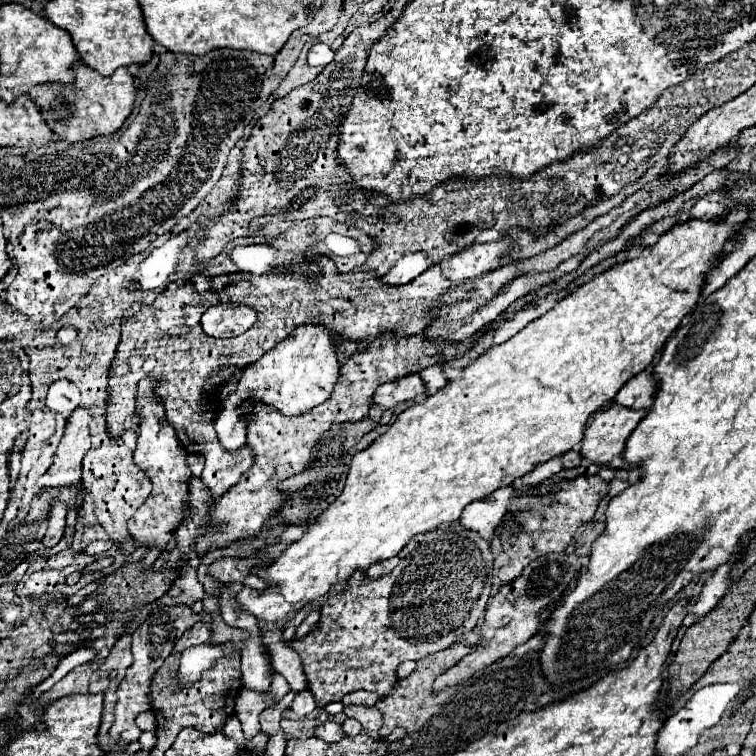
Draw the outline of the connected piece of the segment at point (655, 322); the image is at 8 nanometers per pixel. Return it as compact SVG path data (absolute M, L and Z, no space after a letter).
M738 205L734 207L726 219L722 223L716 223L716 221L700 221L700 219L690 219L686 223L680 223L680 225L674 225L668 233L664 233L658 243L654 247L650 247L648 255L640 255L636 259L628 259L620 265L614 265L610 267L608 271L596 275L592 281L584 283L582 287L578 287L574 293L570 293L568 297L560 299L548 313L544 313L542 317L530 321L524 329L520 329L514 337L510 337L506 343L500 343L496 347L490 347L486 353L482 353L474 363L470 363L464 373L462 373L462 379L456 379L456 381L448 381L442 389L438 389L434 395L428 395L424 401L408 407L406 411L402 411L396 421L388 427L388 431L384 435L380 435L378 439L372 441L370 447L366 447L364 451L358 451L352 455L352 463L350 463L350 471L348 471L348 477L346 477L346 485L340 493L340 497L330 503L312 523L306 525L306 531L302 535L302 539L290 543L278 559L274 559L274 563L270 563L268 567L254 567L254 575L268 581L268 587L258 591L258 589L242 589L238 595L236 595L236 601L238 601L238 607L240 611L246 611L246 613L252 613L258 621L280 621L296 611L300 611L304 605L308 603L314 603L318 597L324 597L328 595L328 591L338 585L338 583L346 583L354 571L362 571L366 573L370 565L374 563L380 563L384 559L390 559L390 557L396 557L404 545L414 539L418 533L426 533L426 531L432 531L436 529L438 525L442 523L454 523L458 521L458 517L462 515L464 507L472 501L478 501L478 499L484 499L488 497L490 493L494 493L496 489L500 487L508 487L512 485L514 479L522 477L524 473L532 471L536 465L552 459L552 457L558 457L558 455L564 455L566 451L574 449L580 441L582 441L582 431L588 423L588 417L594 415L594 411L602 409L602 405L610 403L614 399L614 395L622 389L622 385L638 375L640 371L644 371L650 363L652 363L652 357L654 353L666 343L666 339L672 335L672 331L680 325L682 317L688 315L694 307L694 303L698 301L698 295L700 295L700 289L702 289L702 279L704 279L704 273L714 267L718 255L722 255L722 249L724 249L724 243L728 239L732 239L740 225L748 219L748 207L744 205Z

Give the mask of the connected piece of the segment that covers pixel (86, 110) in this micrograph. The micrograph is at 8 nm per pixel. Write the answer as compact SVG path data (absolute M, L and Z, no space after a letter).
M82 61L74 65L76 79L70 85L34 85L30 89L30 99L38 105L46 125L56 131L56 135L64 141L86 141L98 135L114 133L122 127L124 119L130 115L134 107L134 81L126 67L118 67L112 75L102 77Z

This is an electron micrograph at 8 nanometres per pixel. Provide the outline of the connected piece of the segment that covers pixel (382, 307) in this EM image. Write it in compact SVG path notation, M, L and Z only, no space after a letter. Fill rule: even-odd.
M502 237L498 241L488 241L488 243L474 243L470 247L466 247L460 253L450 255L448 259L444 259L442 263L432 265L430 269L426 269L422 275L418 275L414 281L406 283L406 285L382 285L382 277L378 277L374 271L352 271L352 273L338 273L338 269L334 267L334 261L328 259L326 255L322 255L320 259L316 259L314 263L320 267L322 275L310 275L310 261L298 263L292 269L276 269L278 273L264 273L264 275L252 275L252 273L236 273L238 281L226 285L220 291L206 291L206 293L198 293L194 287L194 281L184 281L182 285L176 285L176 289L166 289L162 293L158 293L158 297L146 305L140 305L140 311L136 311L130 317L122 319L122 339L120 345L116 349L116 357L110 365L110 397L108 397L108 411L106 411L106 419L108 419L108 429L112 435L122 435L124 431L132 429L136 431L136 407L134 407L134 395L136 395L136 373L140 373L140 377L146 377L146 361L154 361L154 369L148 373L152 377L160 379L158 385L158 397L162 399L168 421L176 431L184 430L188 437L178 437L180 443L185 447L188 453L201 454L204 456L205 464L200 475L202 483L210 489L212 497L220 497L226 489L230 489L232 485L238 483L240 475L246 473L246 469L252 467L252 451L244 445L238 453L226 453L226 449L218 441L216 431L213 427L213 420L217 416L215 414L220 409L216 399L204 399L202 387L204 387L204 379L218 371L224 365L238 365L238 367L246 367L254 361L258 361L266 351L270 351L272 347L276 347L282 339L286 339L290 335L290 325L304 325L304 323L320 323L326 325L334 331L338 331L342 335L342 339L354 339L354 341L362 341L368 335L378 337L384 331L394 331L396 337L404 337L404 335L418 335L422 333L422 329L426 329L426 309L434 309L434 301L438 301L442 297L442 293L446 293L446 289L454 287L454 285L462 285L462 281L474 281L474 277L482 277L482 273L488 273L490 269L498 269L502 265L508 263L508 255L504 251L508 251L512 245L512 241L508 237ZM228 301L236 301L236 303L246 303L252 305L258 311L258 321L256 325L246 331L244 335L238 335L234 339L214 339L208 337L202 327L200 327L200 317L202 313L214 305L214 303L228 303Z

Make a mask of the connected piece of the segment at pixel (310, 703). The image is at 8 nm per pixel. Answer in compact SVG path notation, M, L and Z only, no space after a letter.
M309 690L297 693L290 709L301 715L311 713L317 707L314 696Z

